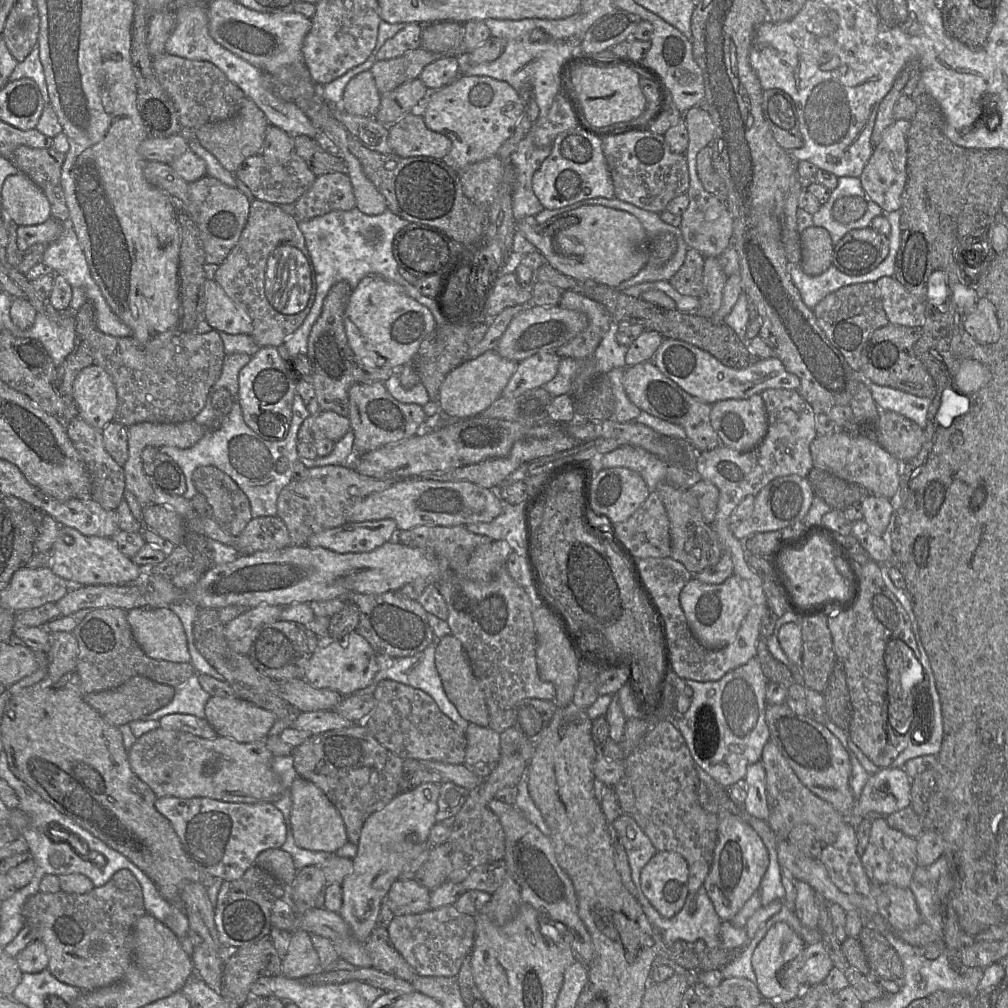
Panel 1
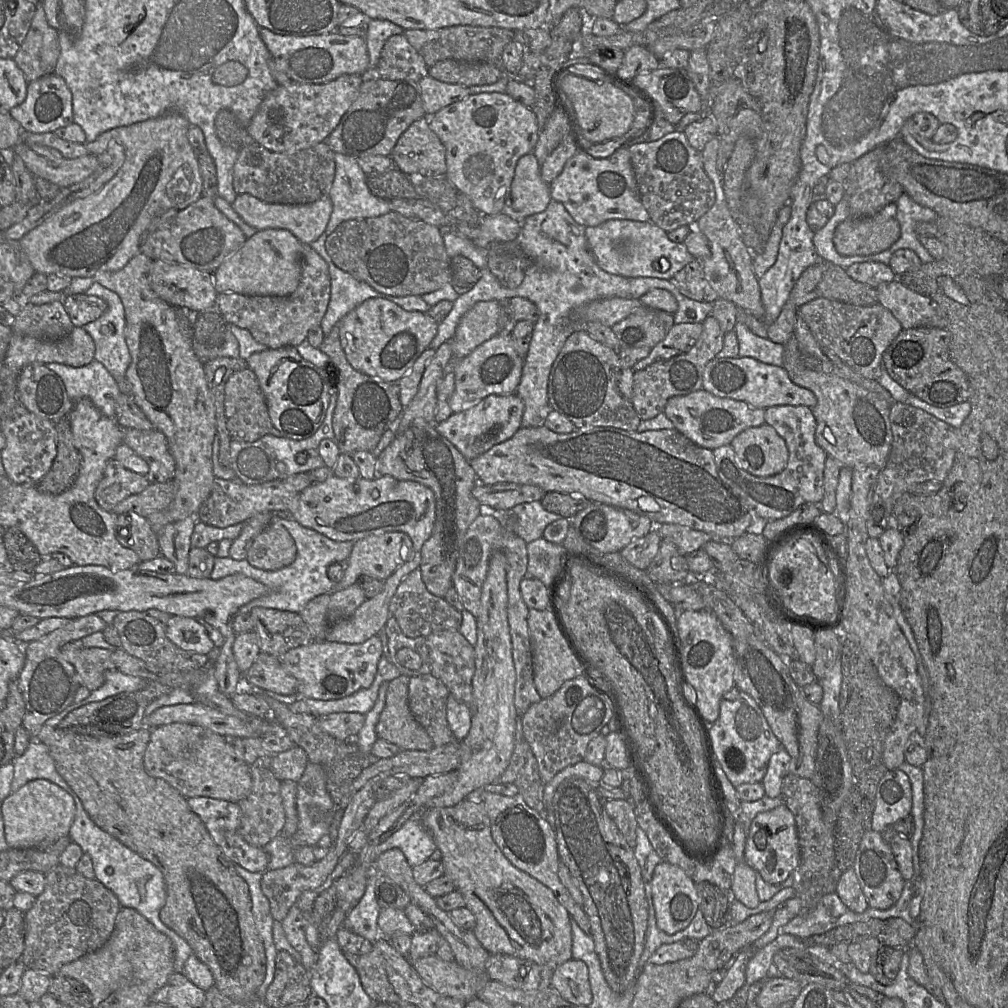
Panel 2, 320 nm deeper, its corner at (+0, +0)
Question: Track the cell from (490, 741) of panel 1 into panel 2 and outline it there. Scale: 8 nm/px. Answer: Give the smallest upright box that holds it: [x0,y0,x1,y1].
[483,790,591,934]

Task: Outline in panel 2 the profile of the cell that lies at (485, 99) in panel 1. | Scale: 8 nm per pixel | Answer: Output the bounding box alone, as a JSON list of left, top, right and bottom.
[428,93,539,216]

